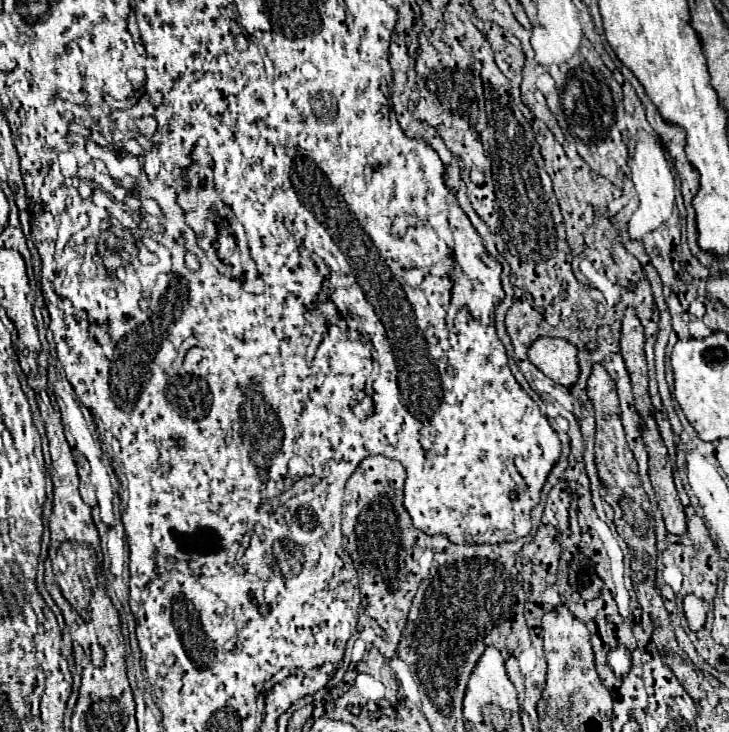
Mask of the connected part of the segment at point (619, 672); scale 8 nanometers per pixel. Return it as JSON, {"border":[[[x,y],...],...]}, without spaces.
{"border":[[[626,646],[614,648],[614,650],[608,654],[608,664],[610,664],[614,676],[616,676],[616,678],[622,678],[622,676],[628,674],[630,668],[632,668],[632,654],[630,654],[630,650],[628,650]]]}

